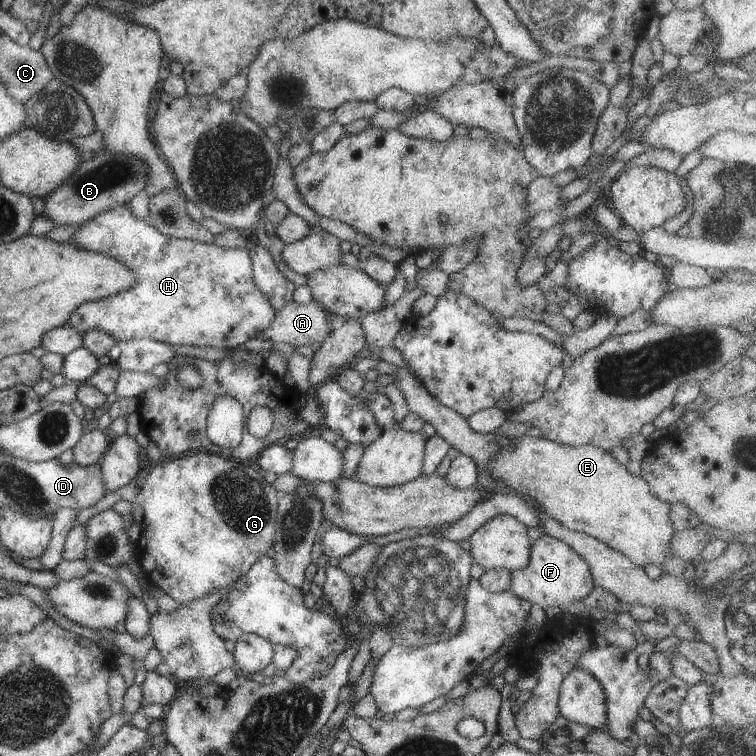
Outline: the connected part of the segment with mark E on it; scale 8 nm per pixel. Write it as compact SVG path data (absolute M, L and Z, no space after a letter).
M524 434L515 440L514 448L500 450L492 458L492 462L488 462L486 470L490 470L492 476L504 482L510 490L534 498L540 508L550 518L556 518L562 526L604 542L608 548L627 555L638 567L654 564L662 569L664 564L675 556L670 548L672 538L676 534L670 520L671 505L652 494L644 478L640 474L631 473L627 465L619 463L610 451L592 445L573 447L552 442L544 437L534 438Z

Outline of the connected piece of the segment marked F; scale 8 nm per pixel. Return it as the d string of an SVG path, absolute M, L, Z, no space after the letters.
M543 535L531 546L531 556L524 570L511 572L510 592L519 599L538 604L543 609L559 606L575 608L595 587L586 561L569 544L550 535Z

